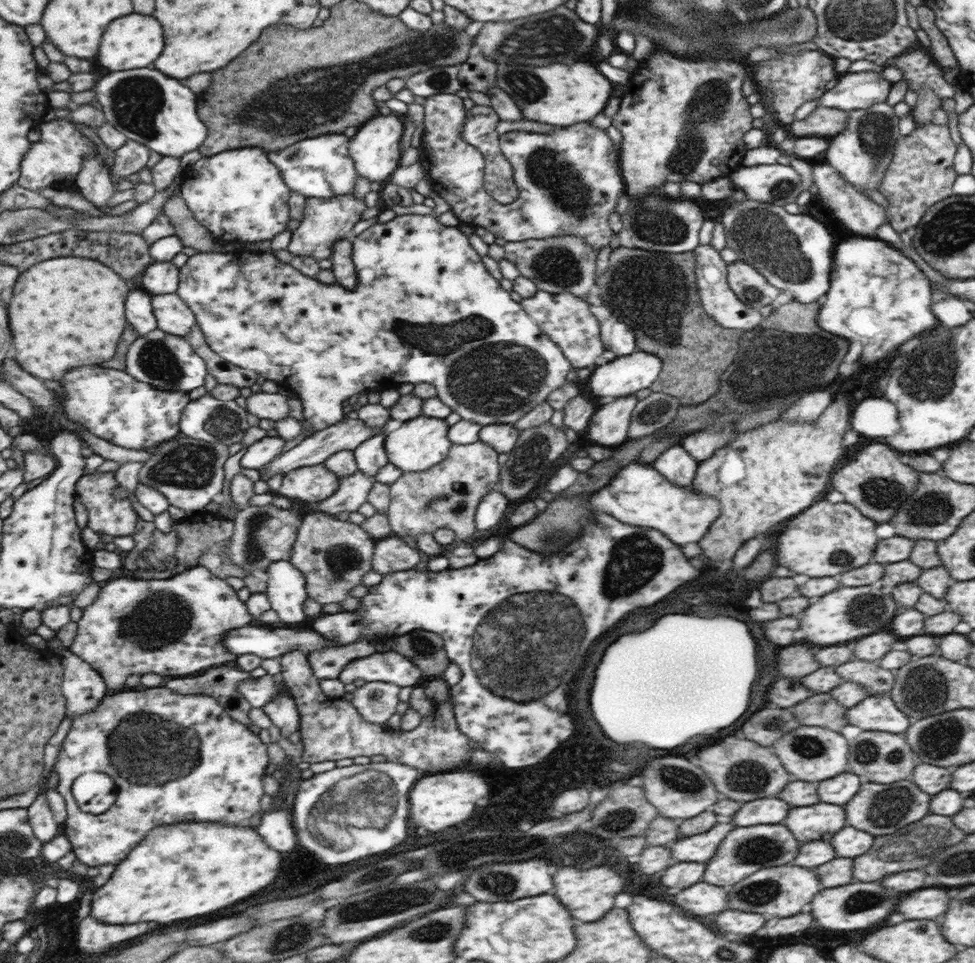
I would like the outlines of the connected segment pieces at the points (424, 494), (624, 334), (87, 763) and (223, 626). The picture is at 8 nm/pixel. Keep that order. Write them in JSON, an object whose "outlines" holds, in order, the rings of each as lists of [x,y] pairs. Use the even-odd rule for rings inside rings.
{"outlines":[[[[479,440],[471,444],[450,446],[446,457],[430,469],[403,473],[392,485],[391,508],[388,512],[389,521],[394,536],[412,536],[417,540],[419,534],[432,533],[435,530],[447,528],[454,532],[457,540],[468,540],[475,534],[475,512],[479,502],[488,493],[493,492],[493,486],[497,482],[497,451],[487,443]]],[[[610,313],[599,325],[600,341],[604,350],[613,352],[616,357],[627,356],[636,350],[634,332],[631,332],[624,322]]],[[[149,688],[145,692],[106,696],[91,712],[76,717],[52,770],[59,777],[56,790],[66,798],[68,817],[64,834],[72,842],[74,854],[88,866],[101,866],[125,860],[153,828],[163,824],[225,822],[251,826],[251,818],[261,810],[261,798],[265,794],[263,776],[269,764],[267,744],[246,724],[235,720],[217,698],[199,694],[183,696],[173,694],[169,688]],[[89,771],[104,772],[116,782],[117,800],[103,814],[83,812],[72,791],[74,781]]],[[[199,566],[183,572],[177,570],[173,578],[163,580],[119,578],[109,582],[97,600],[84,608],[83,618],[78,622],[77,638],[69,649],[99,671],[110,693],[113,693],[117,692],[117,688],[125,686],[131,674],[153,672],[163,676],[187,676],[209,670],[213,666],[234,664],[238,656],[225,646],[223,640],[227,638],[227,633],[254,623],[258,623],[257,619],[250,613],[246,602],[239,600],[237,590],[207,567]]]]}

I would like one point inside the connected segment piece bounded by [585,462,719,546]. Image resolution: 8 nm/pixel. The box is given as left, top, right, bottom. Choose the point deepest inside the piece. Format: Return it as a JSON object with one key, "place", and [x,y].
{"place":[639,494]}

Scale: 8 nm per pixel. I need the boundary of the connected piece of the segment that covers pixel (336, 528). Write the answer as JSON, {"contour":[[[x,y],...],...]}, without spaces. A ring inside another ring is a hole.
{"contour":[[[315,512],[303,518],[289,561],[306,574],[309,596],[316,602],[323,605],[347,600],[351,588],[361,586],[363,576],[374,570],[378,540],[361,525],[337,520],[332,514]]]}

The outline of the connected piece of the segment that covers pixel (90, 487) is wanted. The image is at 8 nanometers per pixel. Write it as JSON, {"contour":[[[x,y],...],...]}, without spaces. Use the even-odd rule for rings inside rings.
{"contour":[[[115,472],[91,473],[83,475],[78,482],[77,498],[87,507],[89,518],[88,528],[96,534],[105,534],[112,537],[132,536],[137,532],[139,514],[133,510],[133,504],[127,498],[116,500],[113,490],[119,486]]]}

